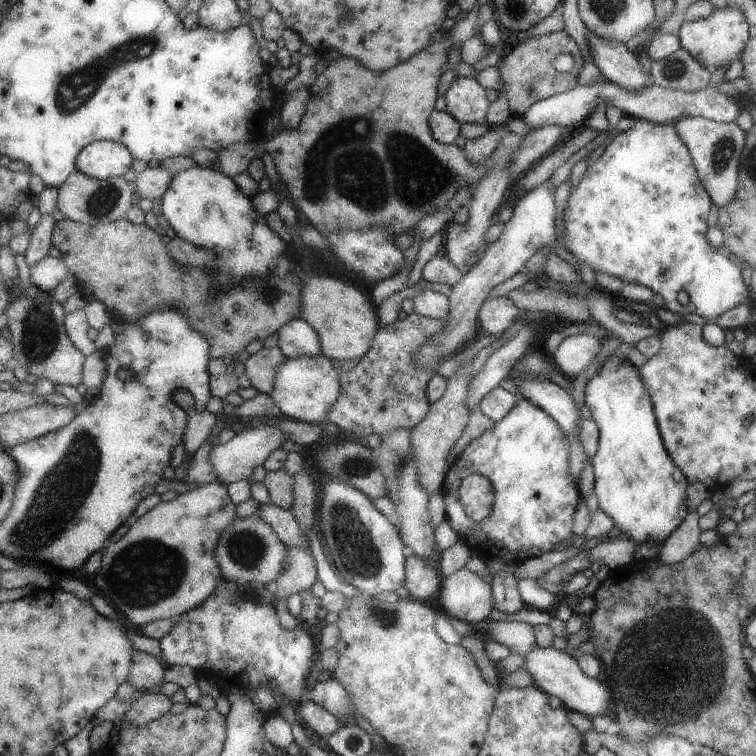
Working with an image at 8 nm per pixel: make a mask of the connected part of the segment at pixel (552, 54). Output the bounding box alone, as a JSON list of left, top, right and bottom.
[497,31,584,117]

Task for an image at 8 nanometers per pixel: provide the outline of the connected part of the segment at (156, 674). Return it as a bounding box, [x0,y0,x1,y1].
[131,652,168,691]

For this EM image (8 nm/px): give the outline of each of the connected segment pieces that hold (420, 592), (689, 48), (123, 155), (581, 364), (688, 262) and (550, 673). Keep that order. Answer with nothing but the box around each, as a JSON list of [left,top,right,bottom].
[[404,553,442,602],[678,4,751,70],[78,140,135,180],[552,336,602,379],[561,119,751,321],[523,646,612,719]]

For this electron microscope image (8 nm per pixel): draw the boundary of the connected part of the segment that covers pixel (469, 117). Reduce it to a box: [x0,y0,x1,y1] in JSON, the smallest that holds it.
[444,75,490,124]

